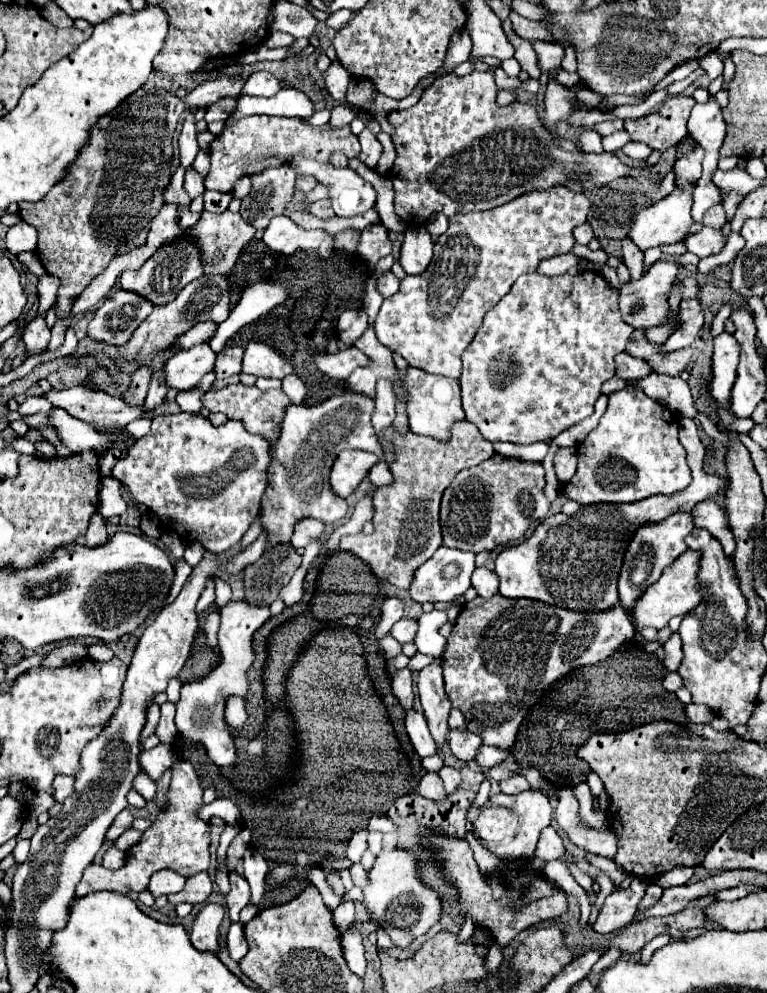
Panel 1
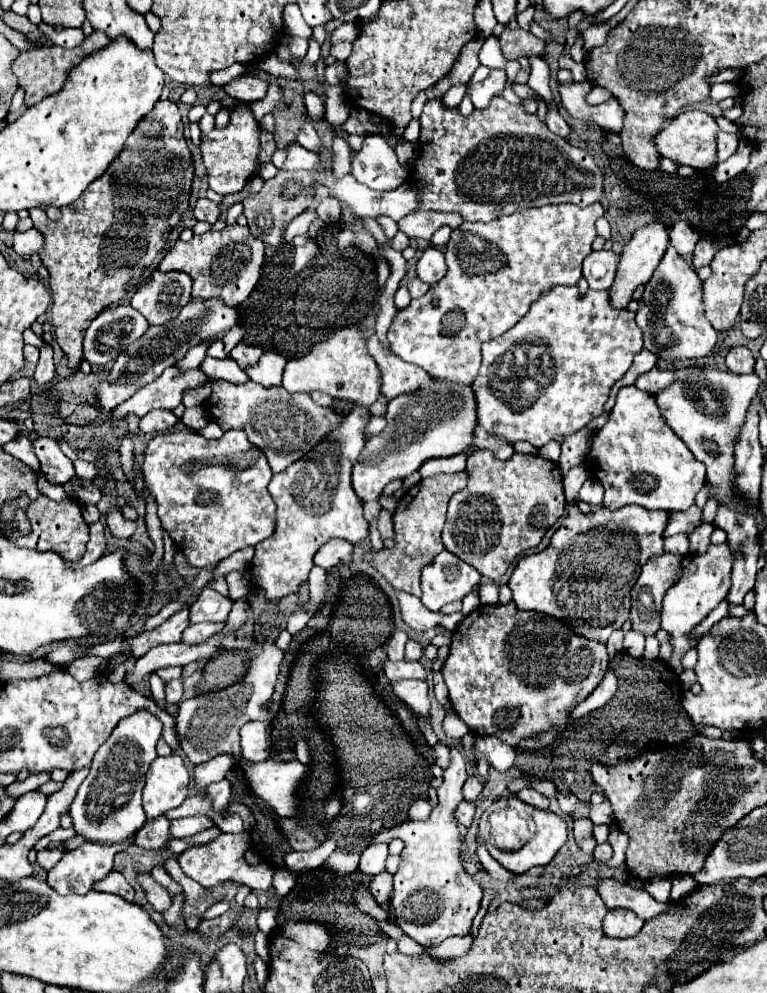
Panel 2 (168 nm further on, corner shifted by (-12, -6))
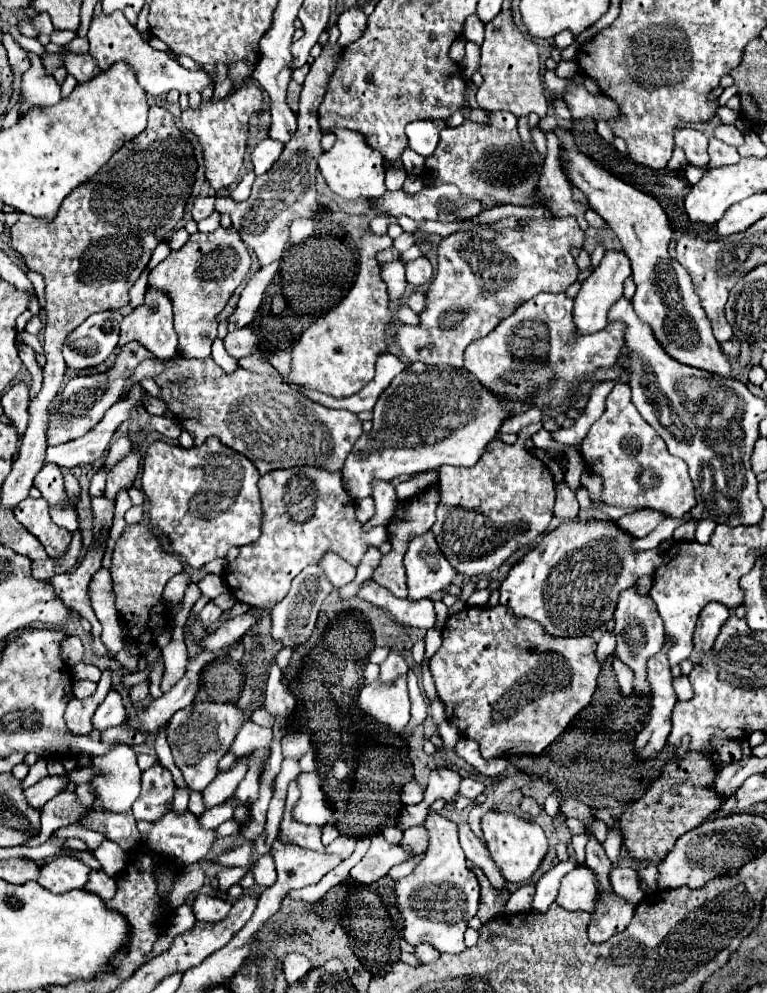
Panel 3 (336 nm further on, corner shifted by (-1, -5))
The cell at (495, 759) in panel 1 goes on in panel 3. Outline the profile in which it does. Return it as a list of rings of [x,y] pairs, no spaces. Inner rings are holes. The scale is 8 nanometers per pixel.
[[[605,632],[603,638],[597,644],[597,658],[599,662],[605,660],[605,656],[609,656],[609,652],[615,650],[615,634],[613,632]]]

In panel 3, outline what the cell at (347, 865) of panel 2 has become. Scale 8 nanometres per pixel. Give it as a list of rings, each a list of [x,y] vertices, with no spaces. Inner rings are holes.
[[[429,814],[425,818],[425,828],[431,838],[425,858],[407,878],[397,880],[395,886],[399,910],[405,920],[403,936],[413,946],[431,944],[439,952],[459,954],[465,950],[463,932],[467,930],[467,922],[479,910],[479,882],[459,846],[457,824],[445,816]]]

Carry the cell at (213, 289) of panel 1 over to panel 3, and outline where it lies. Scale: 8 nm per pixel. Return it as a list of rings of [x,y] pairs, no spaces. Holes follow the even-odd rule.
[[[129,342],[125,348],[117,350],[117,364],[109,372],[71,378],[61,388],[61,392],[53,398],[53,402],[49,404],[47,446],[57,446],[57,444],[71,442],[75,438],[85,436],[89,430],[93,430],[99,424],[99,420],[103,418],[103,414],[119,400],[119,394],[121,394],[129,374],[135,370],[135,366],[139,362],[143,362],[147,358],[153,358],[153,354],[145,346],[141,346],[137,342]]]

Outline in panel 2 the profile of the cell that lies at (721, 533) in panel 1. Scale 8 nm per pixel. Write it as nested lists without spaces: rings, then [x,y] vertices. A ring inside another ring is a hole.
[[[692,505],[688,511],[672,511],[672,521],[668,521],[666,537],[678,535],[678,533],[692,533],[696,527],[702,525],[702,509],[698,505]]]

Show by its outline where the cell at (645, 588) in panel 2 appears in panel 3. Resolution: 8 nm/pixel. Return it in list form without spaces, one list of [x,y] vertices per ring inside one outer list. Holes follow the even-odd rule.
[[[633,588],[621,592],[617,608],[615,608],[615,630],[617,646],[615,656],[633,670],[633,696],[637,698],[637,706],[643,706],[643,698],[651,698],[653,690],[647,680],[647,660],[661,648],[663,644],[663,620],[649,596],[639,596]]]

